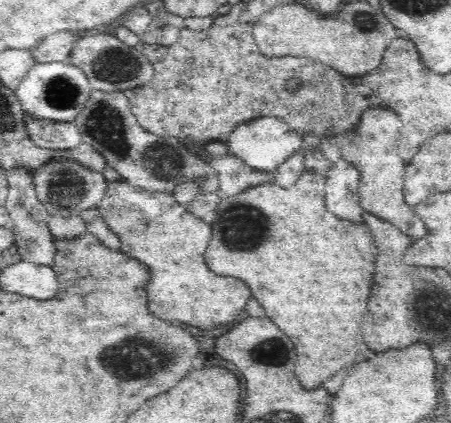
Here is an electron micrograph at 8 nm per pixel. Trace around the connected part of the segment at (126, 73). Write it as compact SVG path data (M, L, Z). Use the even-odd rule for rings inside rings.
M88 32L88 37L84 37L83 34L74 44L68 62L82 69L88 77L91 90L104 92L124 92L141 87L148 84L155 74L153 65L134 46L126 45L115 35L104 35L104 33L93 35Z

